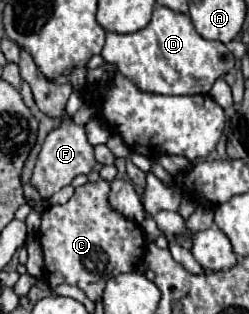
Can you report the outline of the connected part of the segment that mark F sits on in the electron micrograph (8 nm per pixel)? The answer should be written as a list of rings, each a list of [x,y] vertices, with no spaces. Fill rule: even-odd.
[[[65,117],[57,129],[53,129],[47,139],[45,145],[39,153],[35,171],[33,171],[33,187],[41,193],[43,199],[49,199],[53,193],[57,193],[61,187],[71,185],[71,181],[77,175],[87,175],[91,173],[91,169],[95,167],[95,157],[93,157],[93,147],[87,143],[87,133],[81,125],[75,125],[69,117]]]

